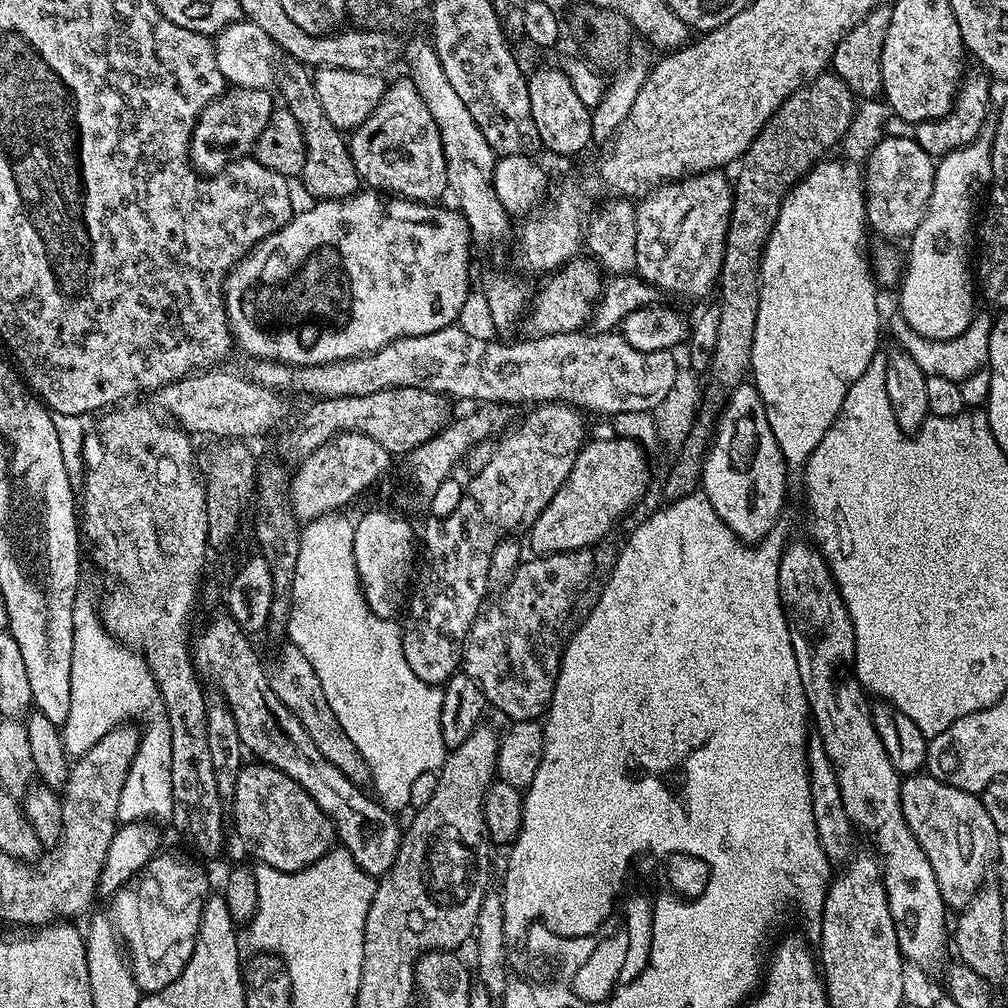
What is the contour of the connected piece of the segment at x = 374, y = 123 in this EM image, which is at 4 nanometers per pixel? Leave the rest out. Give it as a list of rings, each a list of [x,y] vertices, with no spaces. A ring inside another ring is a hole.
[[[411,79],[396,80],[389,83],[384,90],[384,96],[379,106],[362,122],[359,128],[351,133],[348,140],[348,152],[356,167],[361,181],[369,189],[395,194],[405,200],[418,200],[421,202],[439,201],[440,195],[448,192],[448,179],[446,178],[446,158],[442,150],[442,142],[438,134],[438,126],[418,90],[413,86]]]

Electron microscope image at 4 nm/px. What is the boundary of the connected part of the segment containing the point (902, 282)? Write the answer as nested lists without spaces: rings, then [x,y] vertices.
[[[988,138],[976,140],[962,150],[939,157],[934,174],[934,190],[922,222],[914,229],[907,241],[908,254],[899,279],[900,290],[899,315],[918,334],[927,340],[952,339],[958,337],[970,326],[974,317],[972,307],[976,304],[977,293],[974,291],[974,256],[968,251],[974,248],[974,221],[978,216],[976,203],[981,203],[986,189],[992,182],[992,141]]]

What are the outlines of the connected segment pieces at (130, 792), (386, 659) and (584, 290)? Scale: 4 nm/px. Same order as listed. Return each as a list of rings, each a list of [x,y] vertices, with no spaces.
[[[84,598],[77,599],[74,614],[74,654],[70,662],[70,714],[66,714],[66,722],[62,726],[64,748],[69,757],[77,758],[92,746],[108,731],[115,730],[121,724],[144,720],[140,740],[142,751],[137,752],[129,766],[129,774],[122,788],[121,802],[118,804],[117,818],[120,822],[130,820],[151,821],[152,816],[172,815],[172,783],[170,782],[170,766],[163,759],[152,761],[148,756],[167,757],[168,754],[168,714],[164,711],[164,700],[160,697],[160,687],[156,678],[139,651],[120,643],[115,636],[104,631],[97,605]]]
[[[335,512],[309,520],[299,529],[300,549],[286,636],[302,650],[302,654],[306,654],[310,666],[314,666],[314,674],[318,674],[318,682],[322,682],[322,690],[326,690],[326,702],[330,702],[338,726],[346,730],[346,738],[350,738],[368,764],[370,784],[380,791],[380,803],[400,814],[412,800],[412,787],[427,772],[435,773],[444,765],[448,752],[440,729],[444,693],[437,685],[422,682],[418,674],[410,670],[410,662],[406,662],[402,650],[401,625],[395,619],[375,616],[368,609],[364,591],[360,589],[358,568],[354,566],[355,529],[351,519],[348,521],[344,514]]]
[[[587,259],[569,260],[549,279],[553,280],[537,296],[534,296],[526,316],[526,324],[528,320],[528,328],[532,331],[529,333],[533,337],[579,332],[591,321],[593,308],[601,296],[602,268],[595,259]]]

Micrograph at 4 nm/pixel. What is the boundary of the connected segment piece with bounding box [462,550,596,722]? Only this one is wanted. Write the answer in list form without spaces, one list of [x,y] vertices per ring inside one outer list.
[[[588,550],[579,552],[559,552],[553,556],[542,556],[539,554],[533,555],[533,560],[525,559],[514,574],[514,578],[510,578],[510,586],[506,586],[506,590],[502,593],[504,600],[500,604],[500,608],[504,611],[504,616],[499,616],[496,612],[485,611],[477,616],[476,621],[472,623],[472,628],[468,631],[468,638],[464,642],[464,655],[462,657],[462,671],[470,678],[474,678],[474,682],[478,682],[478,686],[482,690],[485,701],[489,705],[492,704],[504,716],[509,716],[509,721],[518,720],[535,720],[539,721],[545,715],[546,709],[552,702],[554,694],[554,686],[556,685],[556,676],[560,673],[560,658],[562,655],[562,645],[566,640],[566,632],[564,636],[564,619],[572,612],[572,607],[576,604],[576,599],[580,596],[580,591],[588,584],[588,579],[592,576],[592,571],[596,568],[596,560],[592,557],[593,553]]]

